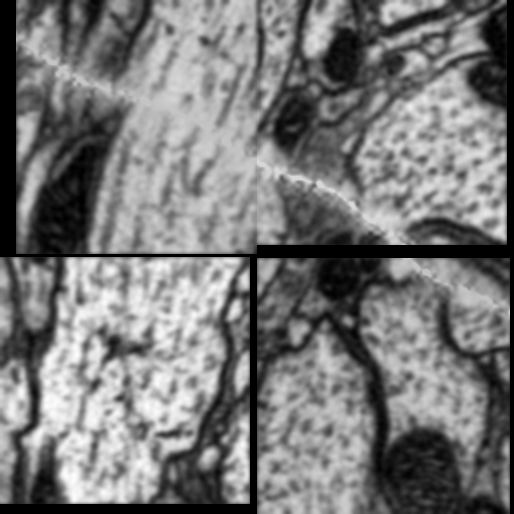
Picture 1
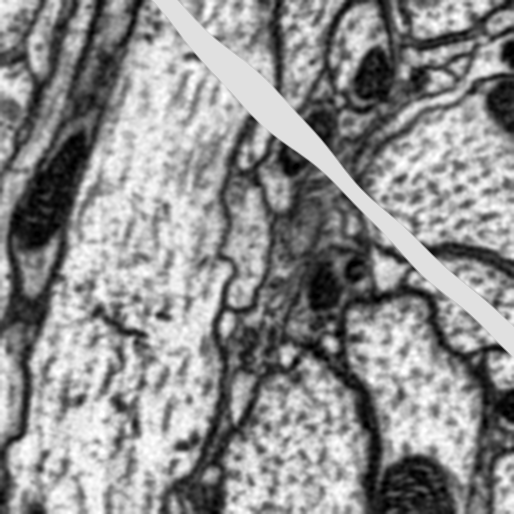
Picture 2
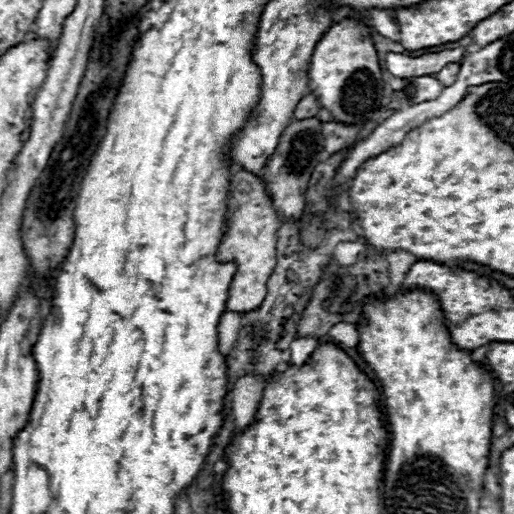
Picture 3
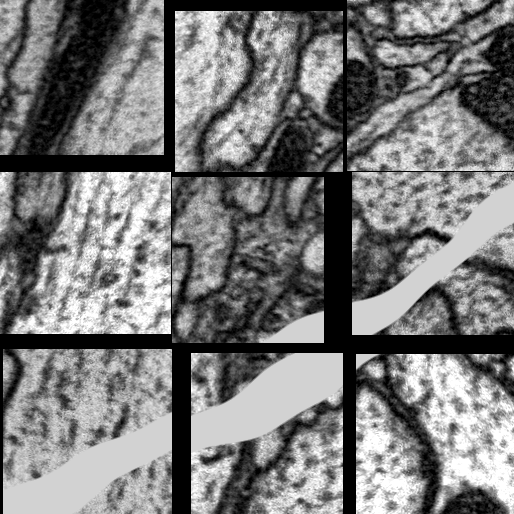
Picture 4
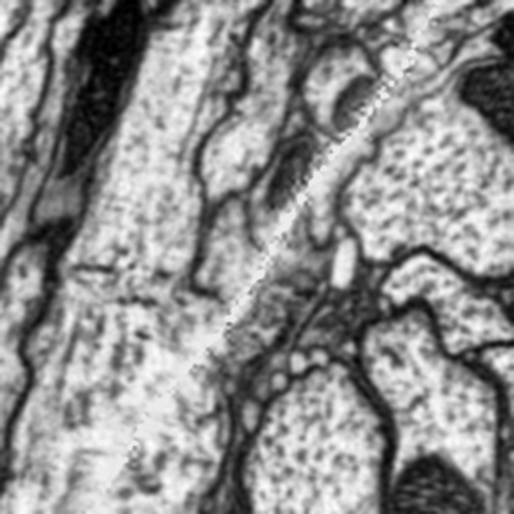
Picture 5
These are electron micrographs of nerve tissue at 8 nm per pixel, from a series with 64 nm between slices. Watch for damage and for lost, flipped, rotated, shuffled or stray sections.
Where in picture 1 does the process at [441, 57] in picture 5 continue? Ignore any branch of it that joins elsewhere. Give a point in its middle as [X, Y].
[435, 46]

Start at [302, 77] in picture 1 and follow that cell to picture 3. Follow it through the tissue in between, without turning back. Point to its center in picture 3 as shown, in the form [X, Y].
[307, 108]

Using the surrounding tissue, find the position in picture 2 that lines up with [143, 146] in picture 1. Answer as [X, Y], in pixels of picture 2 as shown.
[114, 154]

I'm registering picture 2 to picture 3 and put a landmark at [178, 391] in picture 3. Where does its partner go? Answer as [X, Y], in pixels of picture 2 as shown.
[175, 394]

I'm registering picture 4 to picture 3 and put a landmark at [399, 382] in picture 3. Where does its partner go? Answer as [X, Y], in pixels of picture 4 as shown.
[433, 408]

